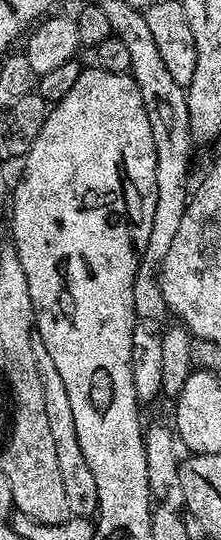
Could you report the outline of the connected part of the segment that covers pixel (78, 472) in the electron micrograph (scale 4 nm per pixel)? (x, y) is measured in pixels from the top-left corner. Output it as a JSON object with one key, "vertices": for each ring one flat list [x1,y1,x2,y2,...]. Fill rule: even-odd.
{"vertices":[[39,338,33,339,34,362,38,366,38,378,42,378,42,390,46,393,46,418,50,421,50,434,54,437,54,451,58,453,58,470,62,473,62,487,66,489,66,502,70,505,72,516,95,517,99,507,98,485,94,482,94,474,90,474,90,466,86,466,86,457,82,454,82,446,78,446,78,433,74,430,74,414,70,410,70,402,66,398,66,386,62,386,62,374,58,374,50,354,46,354,46,346]]}

